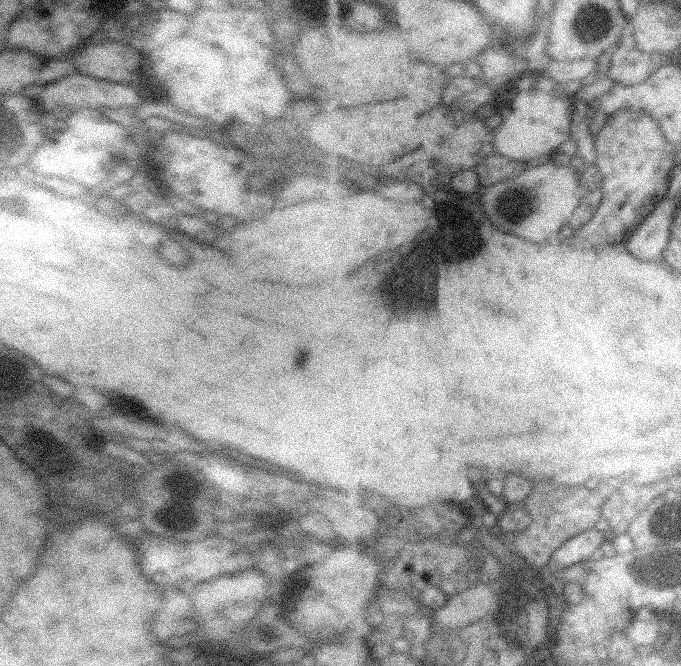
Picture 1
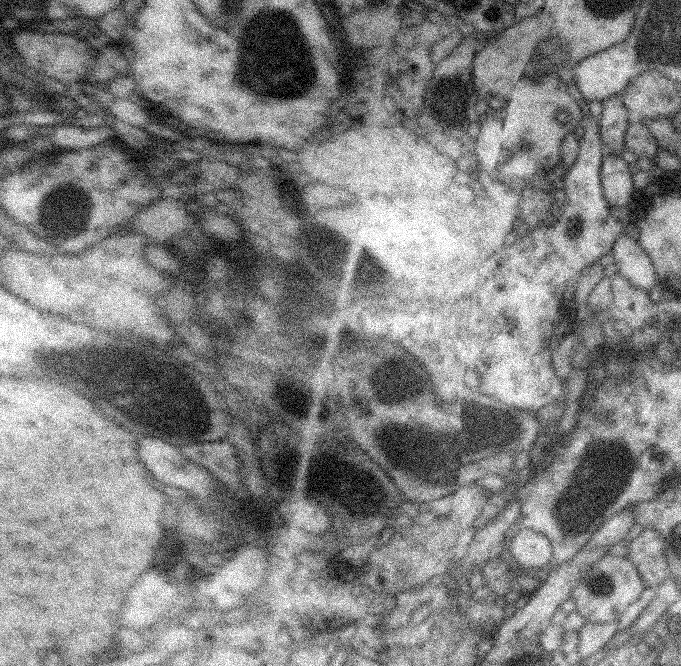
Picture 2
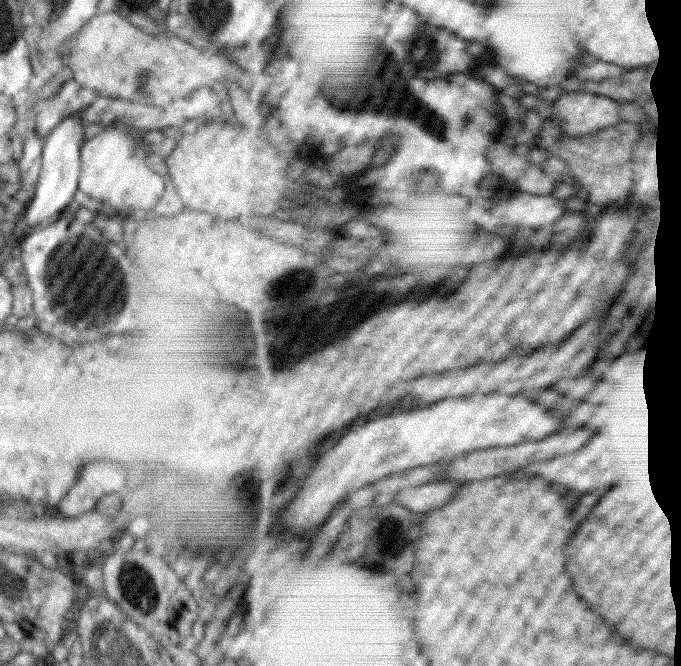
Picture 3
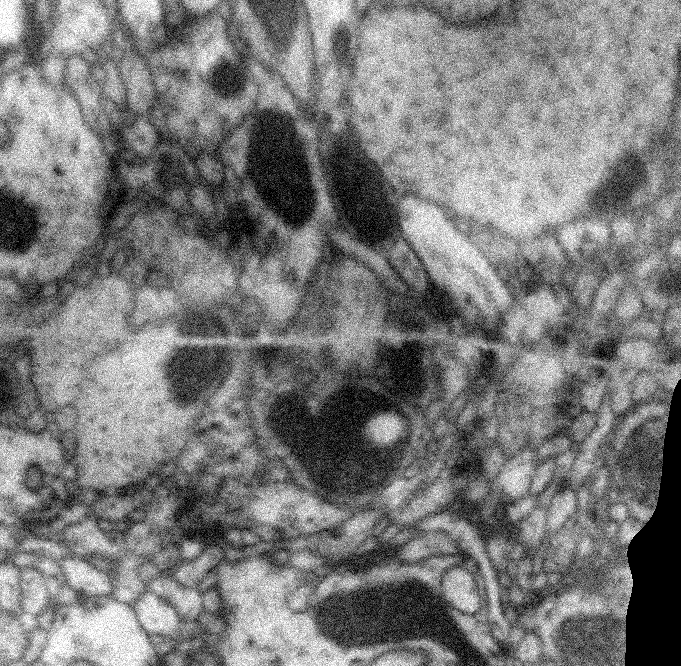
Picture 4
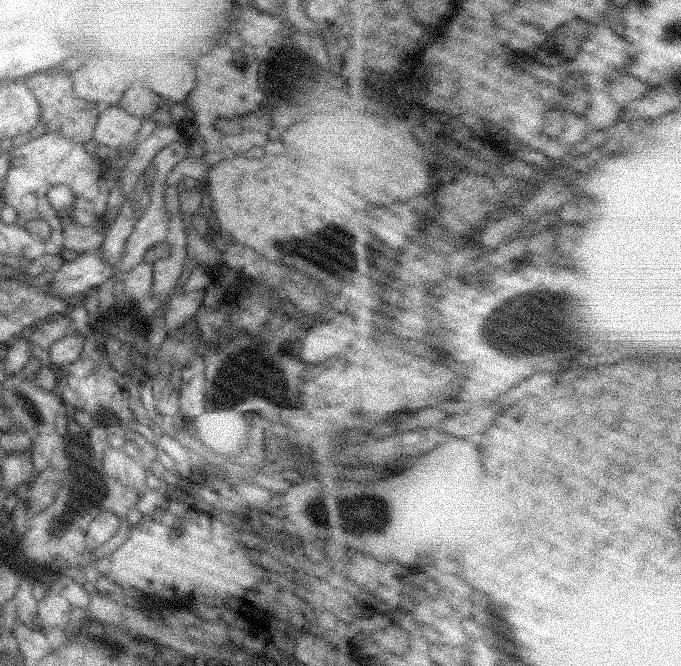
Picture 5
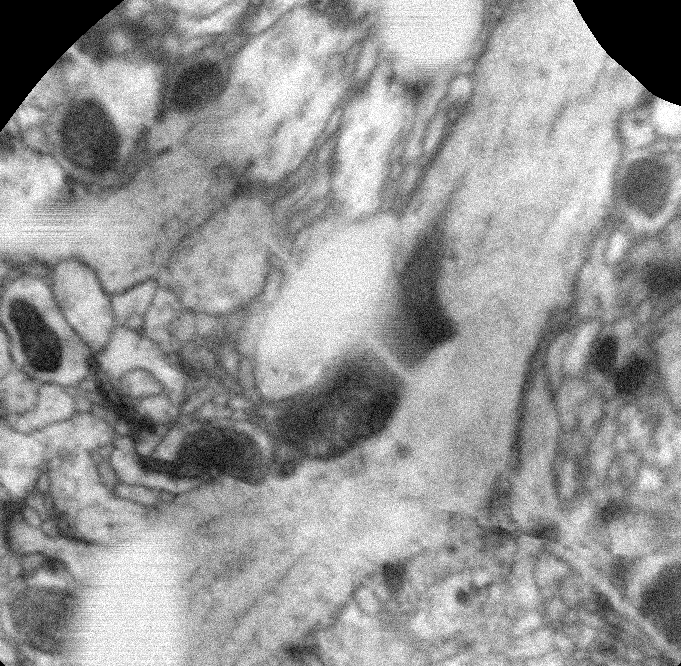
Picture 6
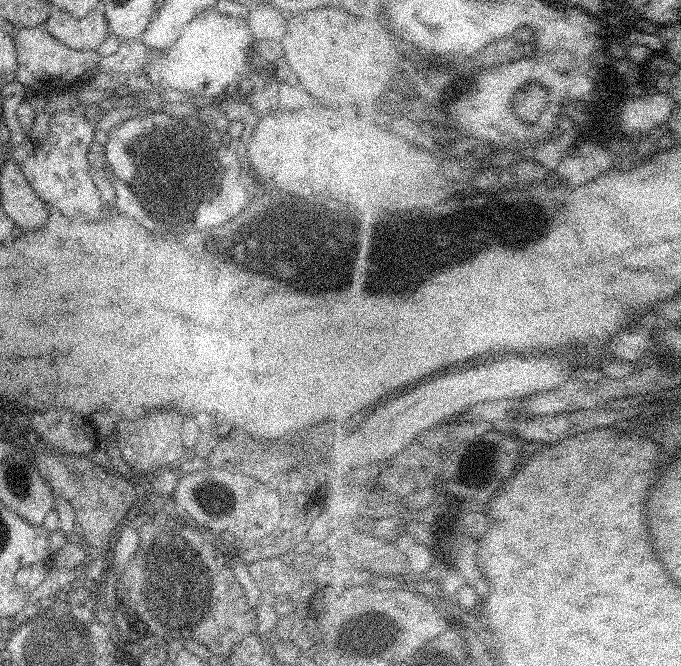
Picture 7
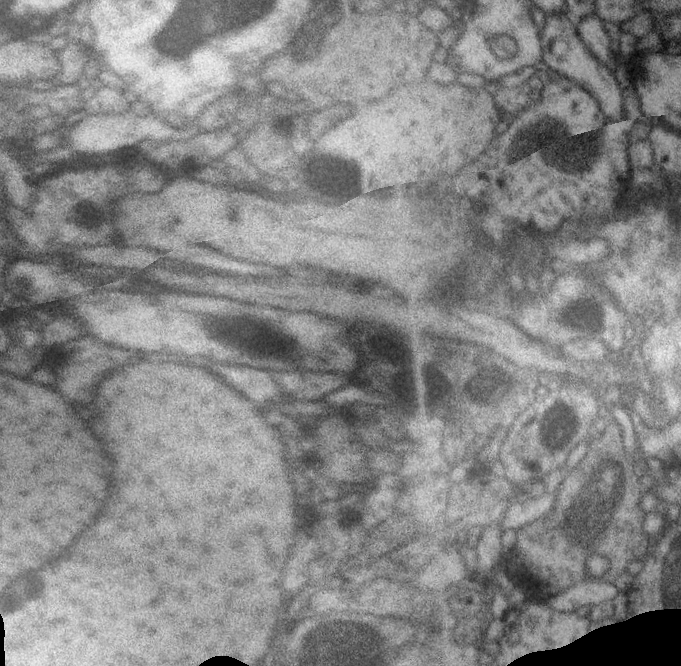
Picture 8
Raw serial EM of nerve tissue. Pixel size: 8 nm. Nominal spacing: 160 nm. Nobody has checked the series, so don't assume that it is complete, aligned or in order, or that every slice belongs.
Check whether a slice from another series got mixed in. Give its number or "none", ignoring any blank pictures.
none

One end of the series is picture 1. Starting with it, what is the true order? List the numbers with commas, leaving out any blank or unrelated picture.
1, 6, 7, 3, 8, 2, 4, 5

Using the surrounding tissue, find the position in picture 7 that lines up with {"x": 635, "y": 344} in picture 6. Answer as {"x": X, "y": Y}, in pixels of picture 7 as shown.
{"x": 531, "y": 462}

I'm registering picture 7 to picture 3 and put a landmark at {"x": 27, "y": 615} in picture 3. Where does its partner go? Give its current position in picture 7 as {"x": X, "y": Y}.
{"x": 83, "y": 507}

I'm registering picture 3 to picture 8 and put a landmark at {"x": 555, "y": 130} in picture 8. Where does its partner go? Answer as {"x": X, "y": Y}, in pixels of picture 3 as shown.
{"x": 74, "y": 268}

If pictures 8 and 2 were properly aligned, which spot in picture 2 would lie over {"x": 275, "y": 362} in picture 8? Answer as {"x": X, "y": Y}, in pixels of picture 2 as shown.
{"x": 165, "y": 426}

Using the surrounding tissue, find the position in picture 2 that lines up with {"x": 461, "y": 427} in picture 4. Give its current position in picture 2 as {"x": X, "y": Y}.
{"x": 381, "y": 535}

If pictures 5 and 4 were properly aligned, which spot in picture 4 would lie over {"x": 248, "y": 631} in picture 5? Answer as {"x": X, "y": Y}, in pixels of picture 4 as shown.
{"x": 574, "y": 458}

